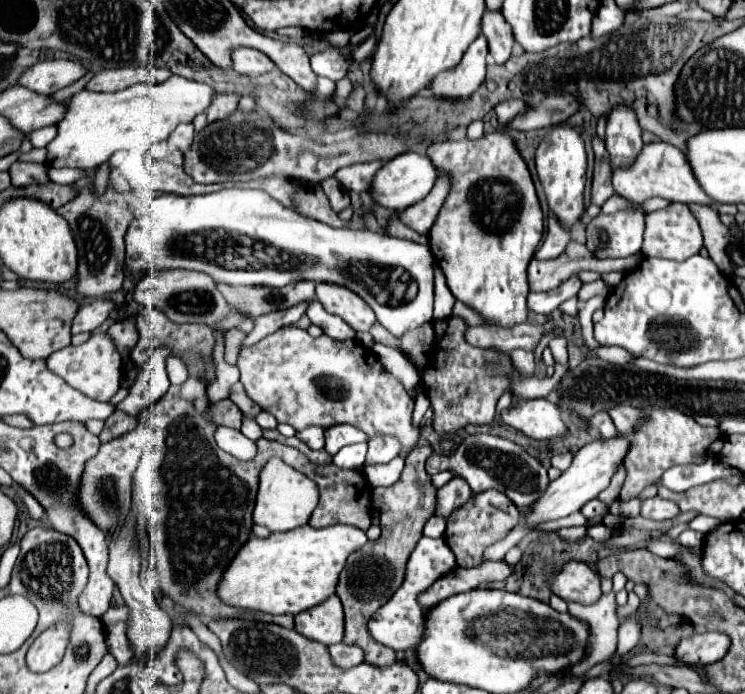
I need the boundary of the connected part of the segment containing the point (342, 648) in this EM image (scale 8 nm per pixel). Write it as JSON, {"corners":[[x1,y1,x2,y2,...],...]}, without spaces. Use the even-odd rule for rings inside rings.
{"corners":[[336,643,328,649,332,659,336,659,338,667,354,667,364,661,364,651,356,645,346,645,346,643]]}

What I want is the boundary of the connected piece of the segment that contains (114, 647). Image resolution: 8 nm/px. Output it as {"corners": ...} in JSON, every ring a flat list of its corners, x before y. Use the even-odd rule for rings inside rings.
{"corners":[[116,623,106,630,106,646,108,653,112,653,118,665,126,665,132,659,132,651,126,639,126,623]]}

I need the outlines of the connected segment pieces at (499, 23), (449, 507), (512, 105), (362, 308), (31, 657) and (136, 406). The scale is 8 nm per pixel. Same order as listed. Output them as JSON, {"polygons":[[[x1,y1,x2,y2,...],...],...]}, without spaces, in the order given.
{"polygons":[[[490,9,484,11,482,33,488,39,488,49,490,49,494,63,498,63,498,65,506,63,510,59,514,37,512,37,510,25,506,23,506,19,502,17,500,11,490,11]],[[454,477,452,481,448,481,436,493,436,511,434,511,434,515,448,519,470,497,472,497,472,489,468,487,468,483,464,479,460,479,460,477]],[[512,99,512,101,502,101,494,107,496,115,498,115,498,121,500,123,506,123,508,119,512,119,512,115,516,115,516,111,520,111,520,107,526,107,524,101,520,99]],[[316,285,316,297,324,309,332,315,342,317,354,331,370,331,376,323,374,311,352,291,332,285]],[[60,623,44,631,40,637,34,639,26,653,28,669,34,673,44,673,52,669,56,663,60,663,64,655,64,647,68,645,68,623]],[[162,345,156,349,164,349,164,355,160,355,160,353,150,355,150,359,140,367,138,377,132,383,128,397,124,401,120,401,116,405,116,409,136,417,144,407,152,405,168,391,170,381,168,381,168,373,166,373,166,359,172,357,172,347]]]}

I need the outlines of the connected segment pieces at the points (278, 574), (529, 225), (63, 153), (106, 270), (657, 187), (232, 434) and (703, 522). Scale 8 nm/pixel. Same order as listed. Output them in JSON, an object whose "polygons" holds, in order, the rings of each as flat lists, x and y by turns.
{"polygons":[[[302,525,286,533,272,533,266,539,252,537,224,573,220,599,234,607,272,615,302,613,336,593,338,577,348,555,362,549,366,541,366,533,352,525,330,525,320,529]],[[504,133,484,135,480,141,440,139,428,145,426,155,436,163,436,169,452,175,452,189,430,229,430,249,446,275,446,283,456,299,472,307,486,325,514,327,528,321,526,295,530,293,526,267,543,240,544,215,534,191,530,171,518,155,512,139]],[[172,75,164,83,136,83,118,93,80,91,68,103,66,117,58,123,58,135,48,143,50,167,80,167,92,169,102,165,114,151,131,149,136,154,146,152,154,143,162,143,180,123,192,123,212,103,216,91,180,75]],[[86,187,76,199,62,205,58,213,68,221,78,247,78,297,96,299,118,291,124,281,124,235,132,221,132,197,112,189,106,189,102,197,92,197,90,187]],[[664,141,644,145,644,149,640,151,640,159,636,159,636,163,632,167,628,167,626,171,614,173,612,185,620,197,624,197,632,203,644,203,646,199,662,197,662,199,686,203,686,205,692,205,692,203,710,205,710,207,716,205,716,201,712,201,700,187,696,175,692,173,688,157,680,149,676,149,674,145,668,145]],[[218,427,214,433,216,445,230,453,232,457,240,459,240,461,248,461,256,455,256,443,250,441,248,437,242,435,242,431,238,429,230,429,230,427]],[[699,515,689,524,689,527,695,531,699,531,704,535,717,527,721,522,713,517]]]}

